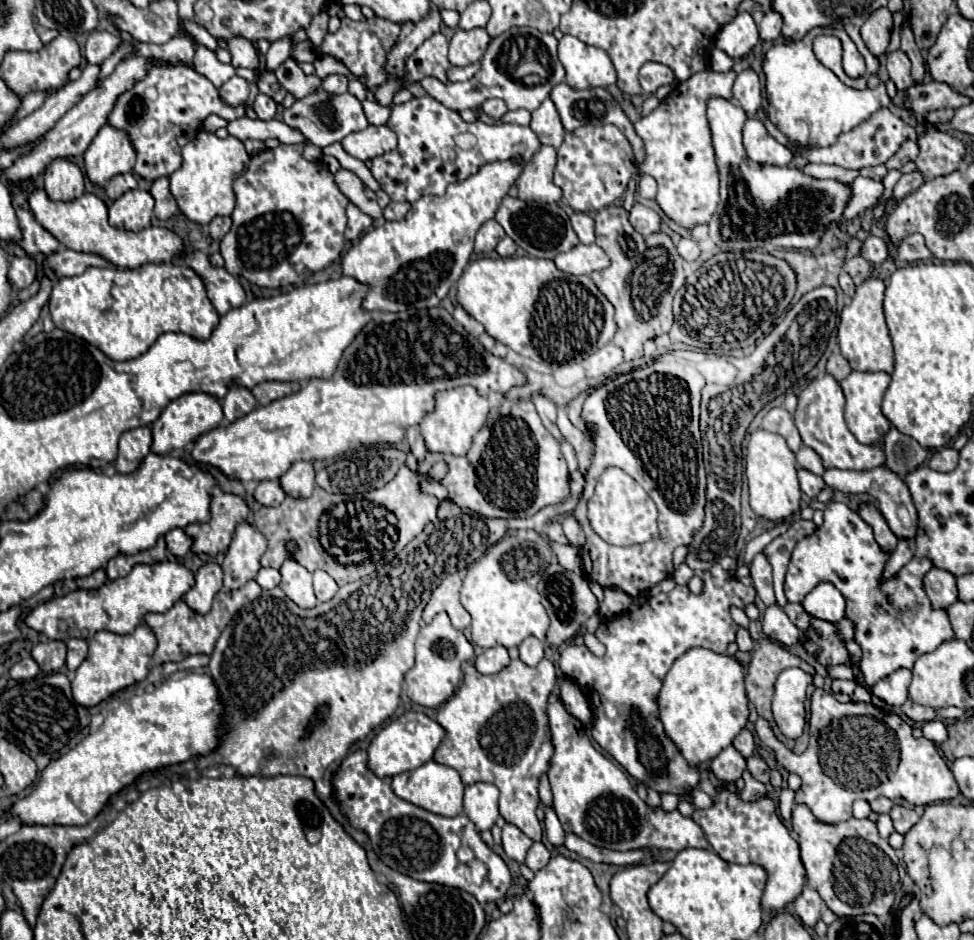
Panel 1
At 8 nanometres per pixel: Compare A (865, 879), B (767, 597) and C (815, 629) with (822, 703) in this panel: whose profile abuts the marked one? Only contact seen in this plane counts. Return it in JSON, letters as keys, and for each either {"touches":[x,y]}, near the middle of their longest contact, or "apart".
{"A":{"touches":[820,819]},"B":"apart","C":"apart"}

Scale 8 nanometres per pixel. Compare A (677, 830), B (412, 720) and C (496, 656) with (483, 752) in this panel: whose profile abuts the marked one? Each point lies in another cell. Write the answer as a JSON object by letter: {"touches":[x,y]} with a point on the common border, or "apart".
{"A":{"touches":[550,733]},"B":{"touches":[441,738]},"C":{"touches":[490,673]}}

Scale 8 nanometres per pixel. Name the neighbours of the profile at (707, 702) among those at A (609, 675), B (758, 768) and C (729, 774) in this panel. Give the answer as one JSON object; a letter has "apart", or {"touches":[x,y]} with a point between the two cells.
{"A":{"touches":[658,695]},"B":"apart","C":{"touches":[721,751]}}

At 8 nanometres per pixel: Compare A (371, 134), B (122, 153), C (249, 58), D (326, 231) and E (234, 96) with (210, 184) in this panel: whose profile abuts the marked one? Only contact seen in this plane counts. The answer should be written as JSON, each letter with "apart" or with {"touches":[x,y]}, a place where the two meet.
{"A":"apart","B":"apart","C":"apart","D":{"touches":[233,182]},"E":"apart"}

